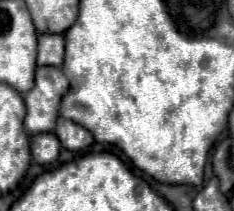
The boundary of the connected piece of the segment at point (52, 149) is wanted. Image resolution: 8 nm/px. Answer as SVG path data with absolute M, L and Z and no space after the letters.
M34 134L30 136L30 150L32 150L34 162L50 164L58 158L60 142L54 134Z

